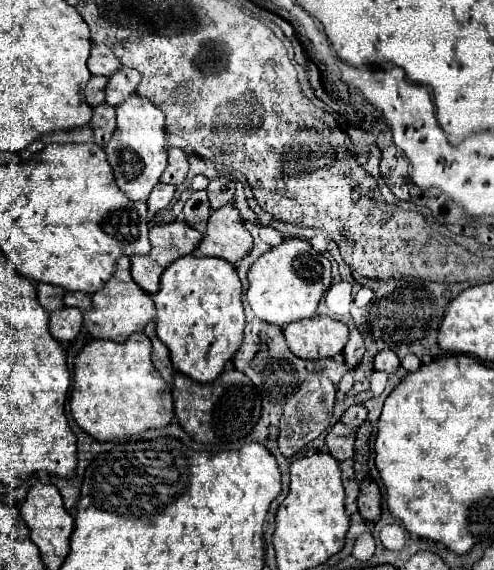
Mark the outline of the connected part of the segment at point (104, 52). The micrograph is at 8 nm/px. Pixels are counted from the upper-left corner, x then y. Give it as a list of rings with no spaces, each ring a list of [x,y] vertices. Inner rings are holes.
[[[93,44],[87,66],[89,66],[91,74],[95,74],[95,76],[113,76],[115,72],[119,72],[121,62],[117,60],[117,56],[107,46]]]

